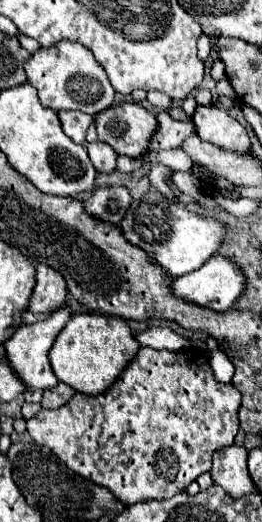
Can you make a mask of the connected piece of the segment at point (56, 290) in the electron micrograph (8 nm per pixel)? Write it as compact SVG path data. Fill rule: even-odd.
M37 265L37 283L33 289L33 297L29 301L29 311L45 313L55 311L67 299L67 283L55 269L47 265Z

